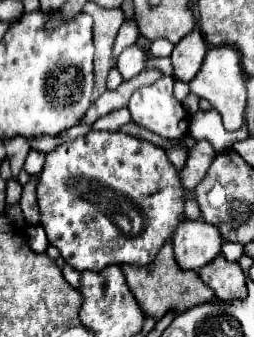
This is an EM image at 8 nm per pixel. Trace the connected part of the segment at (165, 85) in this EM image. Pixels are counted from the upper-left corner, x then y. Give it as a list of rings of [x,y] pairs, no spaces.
[[[162,76],[158,82],[138,88],[128,103],[134,124],[140,124],[164,138],[180,138],[188,132],[186,110],[172,94],[174,80]]]

